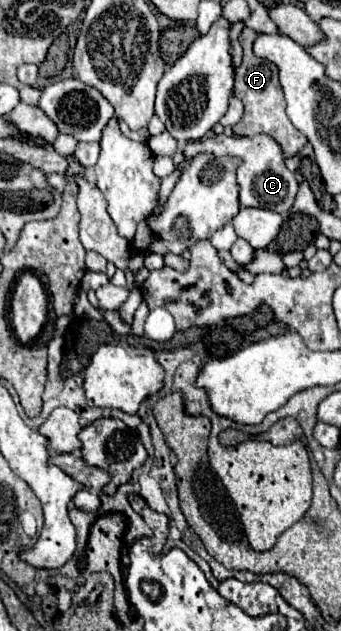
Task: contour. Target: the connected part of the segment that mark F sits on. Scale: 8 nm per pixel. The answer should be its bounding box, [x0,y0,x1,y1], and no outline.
[234,28,308,158]

